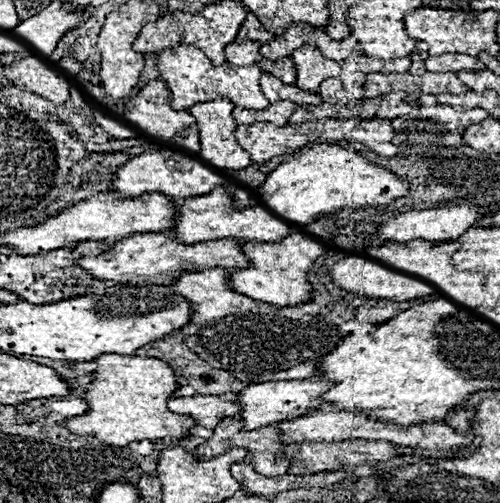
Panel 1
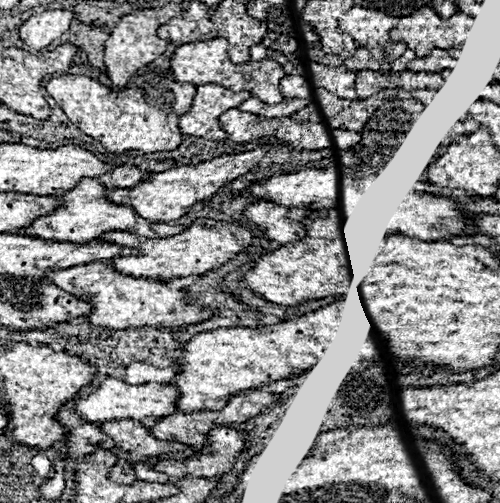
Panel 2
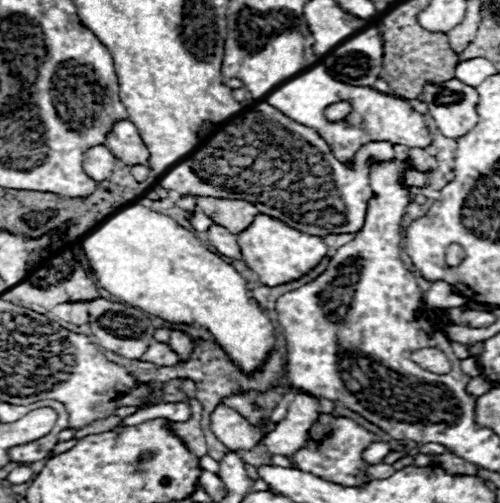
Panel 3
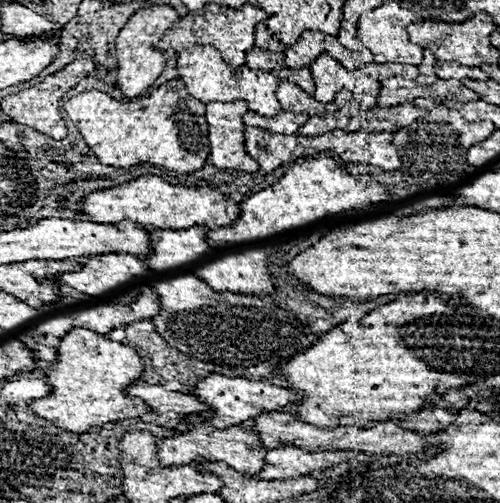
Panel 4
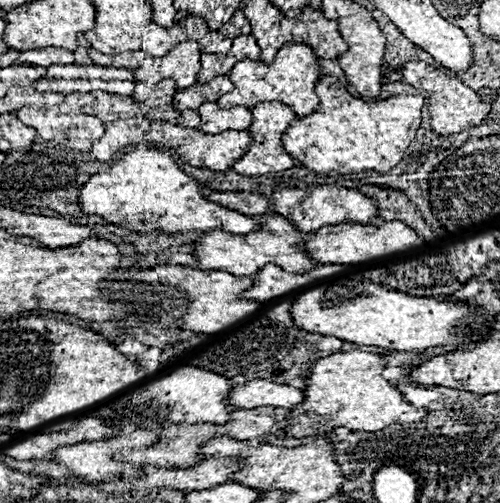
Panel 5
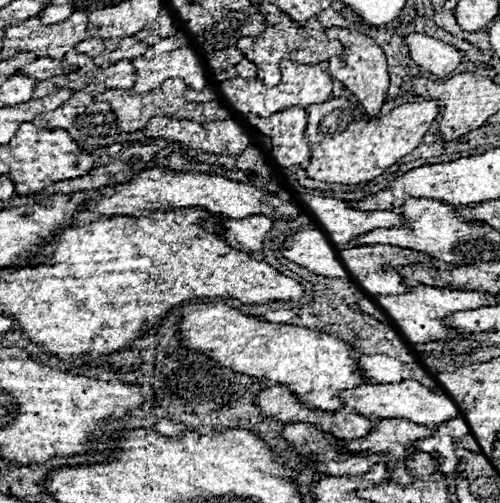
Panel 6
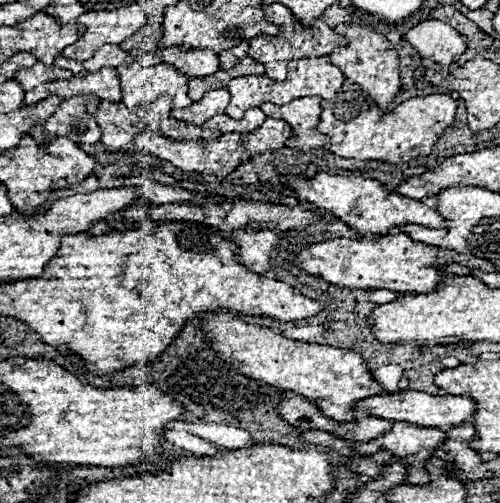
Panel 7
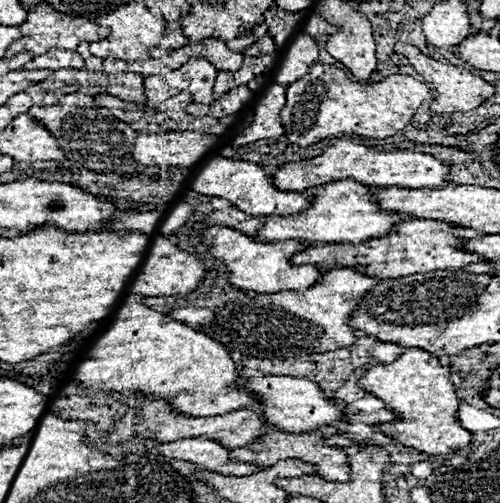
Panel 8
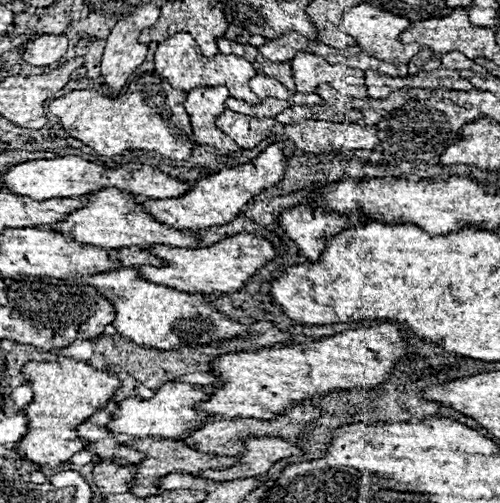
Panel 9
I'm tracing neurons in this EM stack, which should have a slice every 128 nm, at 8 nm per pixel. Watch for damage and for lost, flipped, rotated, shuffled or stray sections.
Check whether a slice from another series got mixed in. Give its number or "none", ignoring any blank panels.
3

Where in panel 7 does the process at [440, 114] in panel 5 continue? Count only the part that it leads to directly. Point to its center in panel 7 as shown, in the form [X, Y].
[487, 89]

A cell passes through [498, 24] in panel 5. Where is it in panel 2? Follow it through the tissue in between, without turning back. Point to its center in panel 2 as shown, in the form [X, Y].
[45, 29]

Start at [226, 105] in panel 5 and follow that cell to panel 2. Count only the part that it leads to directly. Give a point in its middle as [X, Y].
[203, 64]

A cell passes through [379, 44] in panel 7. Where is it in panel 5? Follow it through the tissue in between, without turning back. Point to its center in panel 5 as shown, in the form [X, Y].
[361, 67]

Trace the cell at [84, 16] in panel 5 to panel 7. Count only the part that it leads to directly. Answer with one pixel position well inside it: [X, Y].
[43, 36]

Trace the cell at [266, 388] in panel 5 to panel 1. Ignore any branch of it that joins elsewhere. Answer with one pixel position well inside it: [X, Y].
[207, 411]

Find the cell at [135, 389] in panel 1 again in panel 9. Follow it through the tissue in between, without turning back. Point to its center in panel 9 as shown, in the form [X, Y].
[63, 396]

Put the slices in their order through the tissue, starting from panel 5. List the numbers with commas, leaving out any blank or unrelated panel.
5, 1, 4, 8, 9, 2, 6, 7

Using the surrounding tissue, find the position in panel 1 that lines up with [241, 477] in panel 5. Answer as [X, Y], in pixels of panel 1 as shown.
[248, 485]

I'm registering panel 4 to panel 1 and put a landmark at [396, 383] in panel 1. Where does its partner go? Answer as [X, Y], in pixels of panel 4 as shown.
[393, 386]

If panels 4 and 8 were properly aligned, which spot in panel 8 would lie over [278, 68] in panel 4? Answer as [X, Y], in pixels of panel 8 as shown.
[248, 67]

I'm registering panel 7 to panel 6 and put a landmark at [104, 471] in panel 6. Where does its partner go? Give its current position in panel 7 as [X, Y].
[98, 474]

